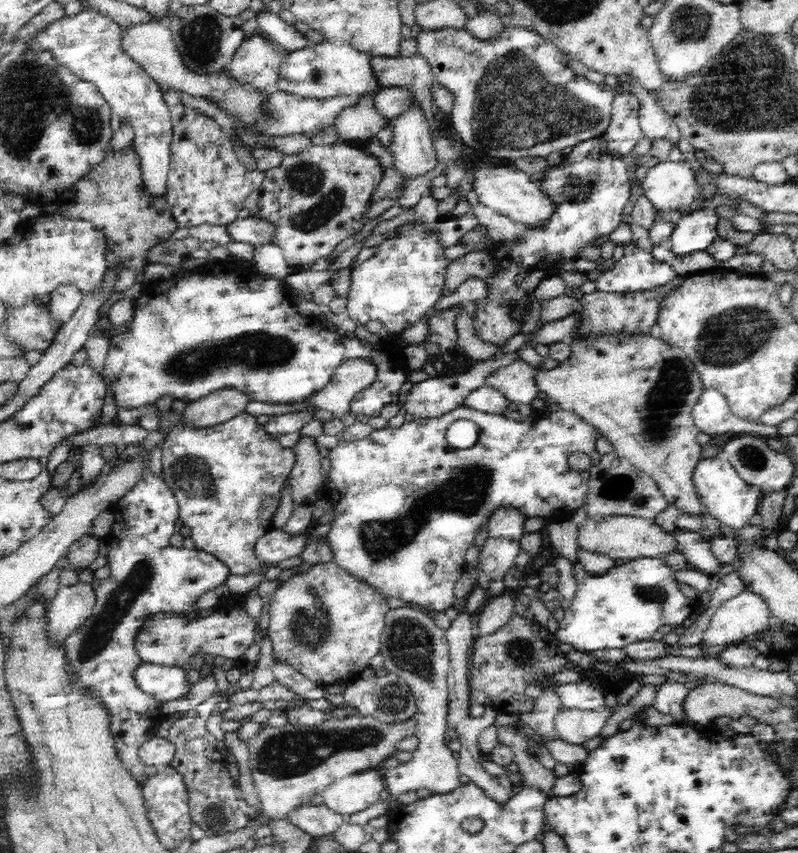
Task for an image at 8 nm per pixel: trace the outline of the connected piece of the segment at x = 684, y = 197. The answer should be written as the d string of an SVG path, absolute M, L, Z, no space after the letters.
M667 161L650 168L642 188L654 209L667 215L689 207L698 198L696 172L688 162Z

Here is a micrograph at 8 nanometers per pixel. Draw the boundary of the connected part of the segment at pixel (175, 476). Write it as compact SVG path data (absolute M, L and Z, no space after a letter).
M173 409L155 411L160 416L159 430L163 430L166 437L162 445L162 475L166 479L166 485L178 499L179 518L184 525L190 526L190 537L196 548L214 555L226 564L230 574L242 576L254 572L261 565L254 551L255 544L272 528L272 518L280 504L283 486L288 483L292 467L295 466L294 450L284 450L278 444L278 438L266 434L264 426L246 411L223 423L201 429L184 425L182 412L175 412Z

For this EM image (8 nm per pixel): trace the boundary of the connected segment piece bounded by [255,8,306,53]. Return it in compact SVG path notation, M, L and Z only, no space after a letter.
M269 8L255 14L257 32L261 33L278 48L296 52L306 46L306 37L294 25L287 23L278 13Z

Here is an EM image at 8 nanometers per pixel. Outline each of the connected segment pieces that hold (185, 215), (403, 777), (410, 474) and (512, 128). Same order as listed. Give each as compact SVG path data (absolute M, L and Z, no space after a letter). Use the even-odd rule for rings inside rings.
M182 103L170 107L173 138L165 198L181 228L202 224L228 226L238 219L246 198L263 184L265 172L246 166L238 159L228 134L209 116L186 108Z
M412 607L390 609L385 616L385 627L381 635L380 655L384 657L384 669L404 678L410 686L417 702L415 726L412 731L418 738L417 749L410 761L395 768L380 766L377 772L384 780L386 790L391 795L429 790L435 794L454 792L460 782L458 761L445 743L446 716L448 716L448 670L450 666L450 646L446 634L432 617Z
M544 396L534 413L536 418L528 418L524 422L514 422L513 419L505 415L488 414L462 405L453 408L450 412L439 417L432 418L414 418L410 422L403 423L400 427L386 427L374 429L363 440L353 440L352 442L340 441L339 444L330 450L330 484L328 484L328 494L325 498L332 502L336 510L336 518L332 523L330 534L326 535L326 541L332 551L332 560L340 568L348 570L350 574L356 574L358 579L370 584L372 588L380 591L386 598L398 598L406 602L414 602L423 607L431 608L434 611L445 611L456 603L454 598L454 586L468 564L464 559L464 554L470 546L474 545L474 537L484 522L490 519L490 516L499 510L500 507L514 507L516 511L522 511L526 518L532 516L541 516L548 522L566 520L578 507L586 502L589 491L589 471L578 472L570 467L568 456L574 452L582 452L590 456L592 466L600 462L601 455L596 451L596 441L601 434L591 425L586 424L575 412L568 412L567 409L560 408L551 398ZM457 420L472 420L478 426L478 441L471 448L460 449L450 446L447 440L447 428L452 422Z
M505 27L501 30L500 36L494 37L492 40L480 40L476 36L472 36L470 32L464 29L443 28L442 30L424 30L422 29L416 37L417 52L426 59L428 66L432 67L432 79L438 80L440 87L448 89L448 92L453 96L453 107L451 113L448 116L447 125L455 134L458 145L464 144L468 146L474 154L482 154L482 156L488 156L488 158L528 158L528 156L547 157L551 152L565 153L571 150L580 142L584 140L590 140L590 138L601 138L604 131L608 128L611 120L612 102L615 96L628 91L630 94L638 97L640 108L640 125L642 136L653 141L657 138L666 138L672 146L676 146L681 132L676 126L676 123L672 120L672 117L664 111L658 103L656 103L656 97L652 95L652 91L647 88L641 87L639 84L633 85L632 82L618 83L618 86L612 90L610 86L600 86L596 83L588 81L586 77L576 75L568 63L568 56L564 54L551 40L548 40L545 36L540 36L540 33L534 32L532 29L516 27Z

